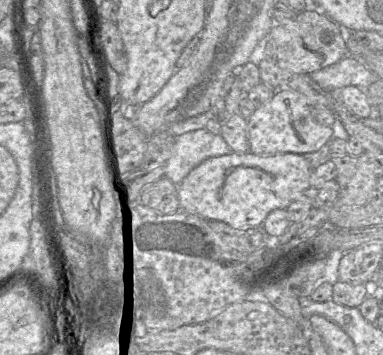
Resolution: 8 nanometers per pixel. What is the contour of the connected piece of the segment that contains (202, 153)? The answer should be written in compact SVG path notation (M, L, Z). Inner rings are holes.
M206 127L176 136L173 154L165 163L165 176L175 184L180 184L183 179L200 163L208 158L227 155L233 152L221 134L215 134Z

